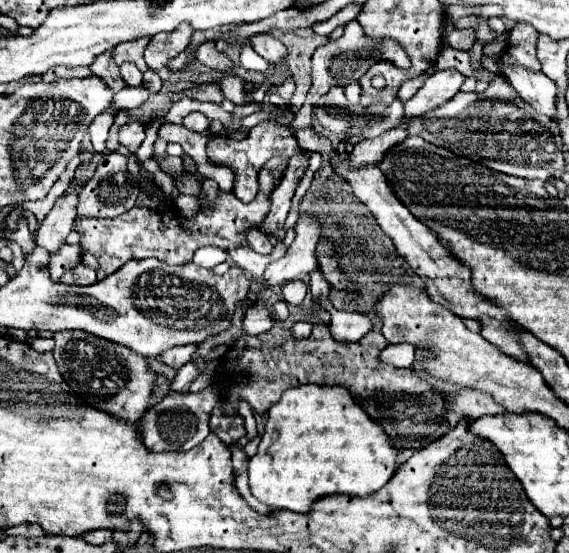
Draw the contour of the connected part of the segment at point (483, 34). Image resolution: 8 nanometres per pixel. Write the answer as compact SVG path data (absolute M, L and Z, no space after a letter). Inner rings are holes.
M481 17L479 27L475 27L475 31L477 31L477 39L479 39L483 45L495 39L495 33L493 33L493 31L487 27L487 19L483 19L483 17Z

